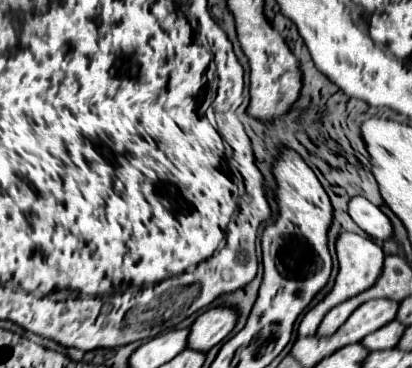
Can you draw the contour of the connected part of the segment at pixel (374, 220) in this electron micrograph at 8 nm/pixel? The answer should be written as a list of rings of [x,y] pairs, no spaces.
[[[362,196],[352,198],[348,206],[348,214],[370,238],[388,240],[392,236],[390,220],[378,208],[374,208],[372,202],[368,202],[366,198]]]

